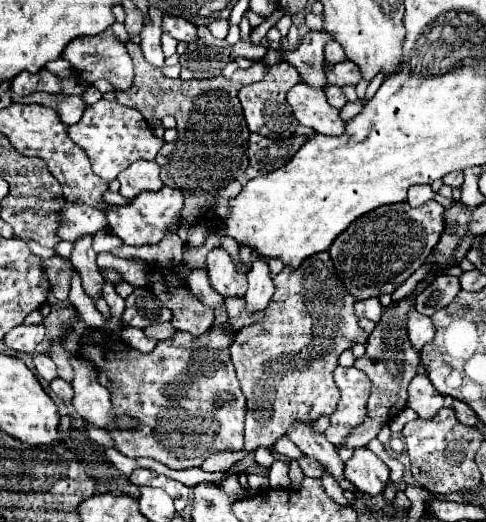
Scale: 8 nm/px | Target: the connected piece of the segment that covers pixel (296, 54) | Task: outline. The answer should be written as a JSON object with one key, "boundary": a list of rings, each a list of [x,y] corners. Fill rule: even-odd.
{"boundary":[[[309,31],[309,35],[303,37],[297,49],[293,51],[267,51],[267,61],[273,65],[273,61],[291,61],[295,69],[299,71],[301,79],[317,89],[323,89],[327,85],[327,77],[323,75],[323,45],[331,41],[327,33],[321,31]]]}

